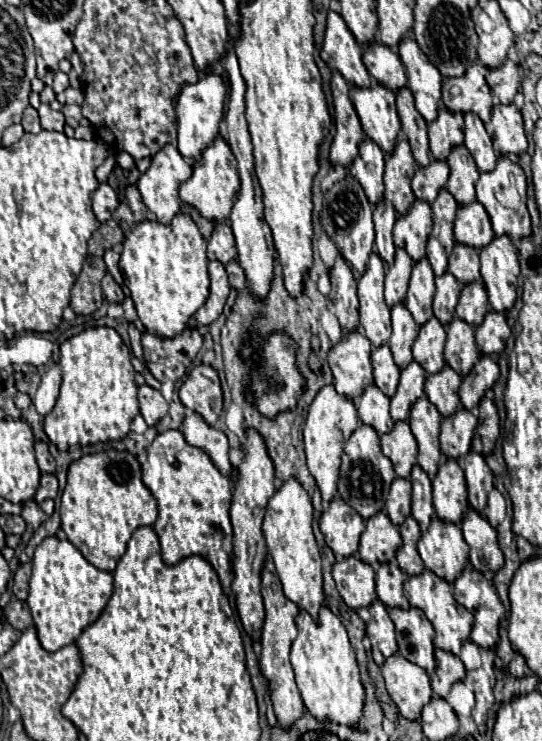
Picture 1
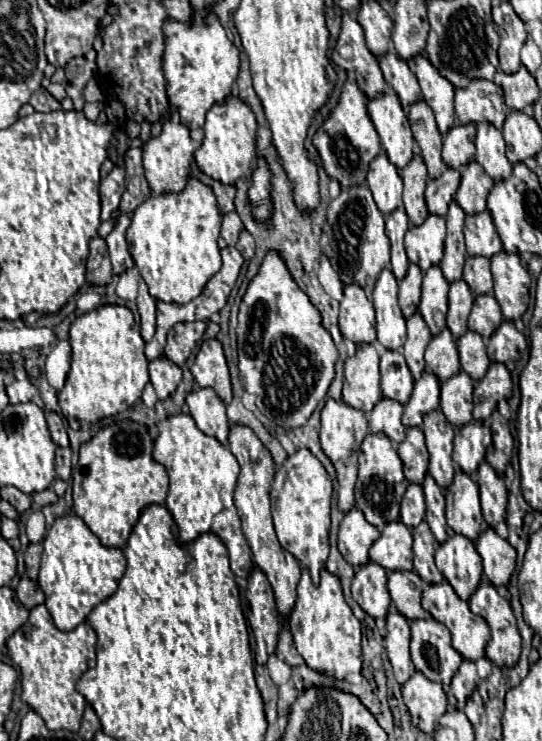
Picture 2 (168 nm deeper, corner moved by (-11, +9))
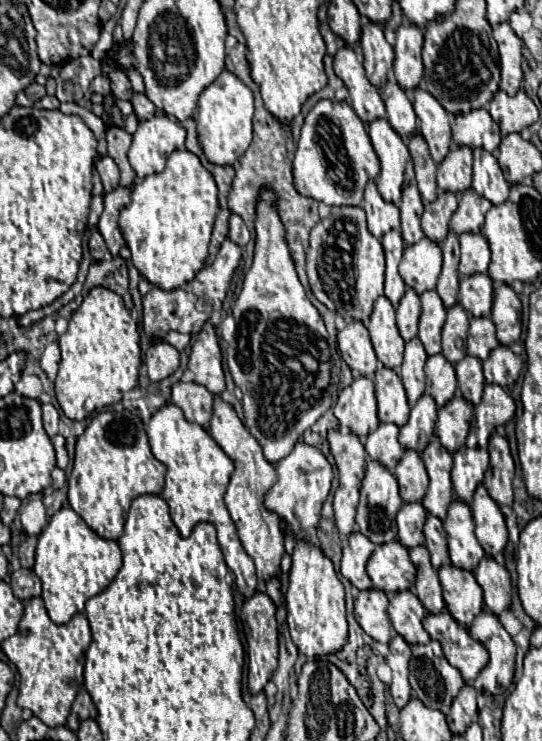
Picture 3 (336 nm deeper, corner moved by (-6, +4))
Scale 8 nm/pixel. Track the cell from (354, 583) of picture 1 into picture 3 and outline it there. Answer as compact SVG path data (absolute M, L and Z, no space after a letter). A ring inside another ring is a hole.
M380 589L360 591L358 599L354 601L354 615L358 625L370 635L374 641L390 643L394 637L392 623L388 619L388 597Z

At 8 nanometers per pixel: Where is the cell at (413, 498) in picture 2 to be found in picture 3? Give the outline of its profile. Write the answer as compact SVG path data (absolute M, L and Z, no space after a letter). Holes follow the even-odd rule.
M406 503L396 517L398 541L408 549L424 545L424 533L422 533L424 521L426 521L426 509L422 507L422 503Z

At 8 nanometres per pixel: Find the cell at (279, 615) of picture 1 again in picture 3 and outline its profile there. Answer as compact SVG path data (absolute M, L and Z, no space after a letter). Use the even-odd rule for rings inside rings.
M214 395L214 403L212 403L210 435L224 449L224 453L234 461L234 473L224 493L224 503L236 523L240 543L244 545L246 553L254 559L258 579L266 581L272 575L280 573L280 559L284 555L284 535L280 531L280 519L276 517L274 511L268 511L264 505L264 495L270 491L270 487L276 481L276 469L266 461L260 443L250 435L250 431L238 419L234 407L218 395Z

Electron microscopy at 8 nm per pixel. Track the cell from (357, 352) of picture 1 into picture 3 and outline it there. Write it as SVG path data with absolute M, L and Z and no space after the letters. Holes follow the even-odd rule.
M356 377L354 383L340 393L334 415L340 425L348 427L360 439L368 437L380 425L376 415L374 383L368 377Z

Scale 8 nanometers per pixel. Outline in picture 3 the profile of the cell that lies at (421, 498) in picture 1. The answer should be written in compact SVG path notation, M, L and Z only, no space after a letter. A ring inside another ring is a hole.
M428 515L424 525L424 537L426 537L426 549L430 551L432 557L432 567L438 571L442 565L448 565L450 557L448 557L448 545L446 545L446 533L442 521Z

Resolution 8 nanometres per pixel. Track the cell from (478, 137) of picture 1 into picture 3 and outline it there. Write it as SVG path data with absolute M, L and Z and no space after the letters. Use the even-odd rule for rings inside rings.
M474 149L472 189L492 205L502 205L508 197L510 185L504 179L496 157L492 153L486 153L484 149Z

